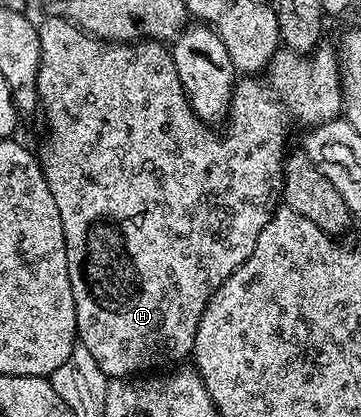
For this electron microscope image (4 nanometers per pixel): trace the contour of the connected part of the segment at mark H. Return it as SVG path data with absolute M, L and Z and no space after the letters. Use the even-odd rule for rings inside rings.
M54 16L48 18L43 23L39 23L40 31L40 67L36 73L36 96L38 99L39 109L44 109L44 122L48 125L48 143L44 146L44 151L39 151L40 166L44 170L46 176L46 184L50 184L50 196L54 196L54 204L58 204L58 216L62 216L62 232L66 236L66 264L70 272L70 288L74 292L74 308L76 309L76 337L79 345L86 348L86 352L90 352L90 356L94 356L94 360L98 360L98 368L102 368L102 372L107 374L109 379L126 378L129 376L140 376L145 372L156 372L161 368L171 367L173 364L180 364L183 358L187 359L191 355L194 348L194 336L198 332L198 324L204 315L204 309L207 308L209 300L214 296L214 292L225 282L241 264L246 261L254 252L254 244L258 240L258 236L262 232L262 228L266 228L266 224L271 220L273 214L276 213L282 202L284 192L284 159L286 157L286 149L284 145L288 142L288 125L295 118L301 118L304 122L312 122L308 124L319 124L322 122L332 122L338 117L341 117L344 108L344 89L340 87L340 59L337 51L332 50L327 44L321 44L312 51L311 54L305 56L296 54L294 51L281 48L277 50L273 58L268 61L266 67L266 75L268 74L268 82L264 76L244 76L237 81L232 87L232 105L228 108L228 116L226 125L223 127L224 135L215 134L213 127L209 123L201 120L192 110L192 106L188 103L188 98L184 95L182 88L182 80L178 80L178 72L176 65L172 59L171 49L163 42L155 40L141 40L138 42L106 42L103 38L93 38L91 34L81 30L75 23L68 21L67 18Z

